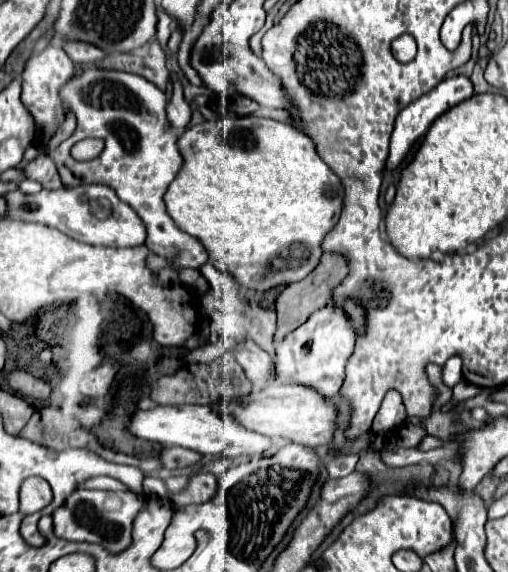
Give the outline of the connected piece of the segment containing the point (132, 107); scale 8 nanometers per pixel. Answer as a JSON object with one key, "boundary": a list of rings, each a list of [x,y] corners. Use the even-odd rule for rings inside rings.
{"boundary":[[[86,68],[82,70],[82,76],[74,76],[68,86],[62,88],[60,96],[64,112],[68,108],[74,110],[78,120],[74,134],[52,154],[64,188],[74,188],[78,184],[104,184],[114,188],[118,198],[128,202],[144,220],[148,228],[146,242],[154,254],[172,260],[176,268],[200,271],[204,264],[210,264],[206,248],[198,238],[182,232],[164,206],[164,194],[184,162],[178,150],[178,136],[170,130],[166,118],[166,94],[136,74]],[[84,138],[102,138],[106,146],[98,158],[78,162],[72,158],[70,148]]]}

